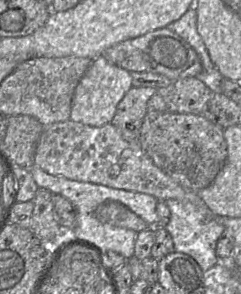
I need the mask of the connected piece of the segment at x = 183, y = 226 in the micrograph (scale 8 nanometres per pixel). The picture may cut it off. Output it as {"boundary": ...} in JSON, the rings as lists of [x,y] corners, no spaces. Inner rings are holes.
{"boundary":[[[167,199],[165,204],[169,207],[171,218],[166,225],[174,242],[176,252],[185,253],[191,256],[200,266],[202,271],[207,271],[219,262],[216,255],[216,244],[225,227],[216,220],[216,216],[205,204],[191,203],[177,199]]]}

